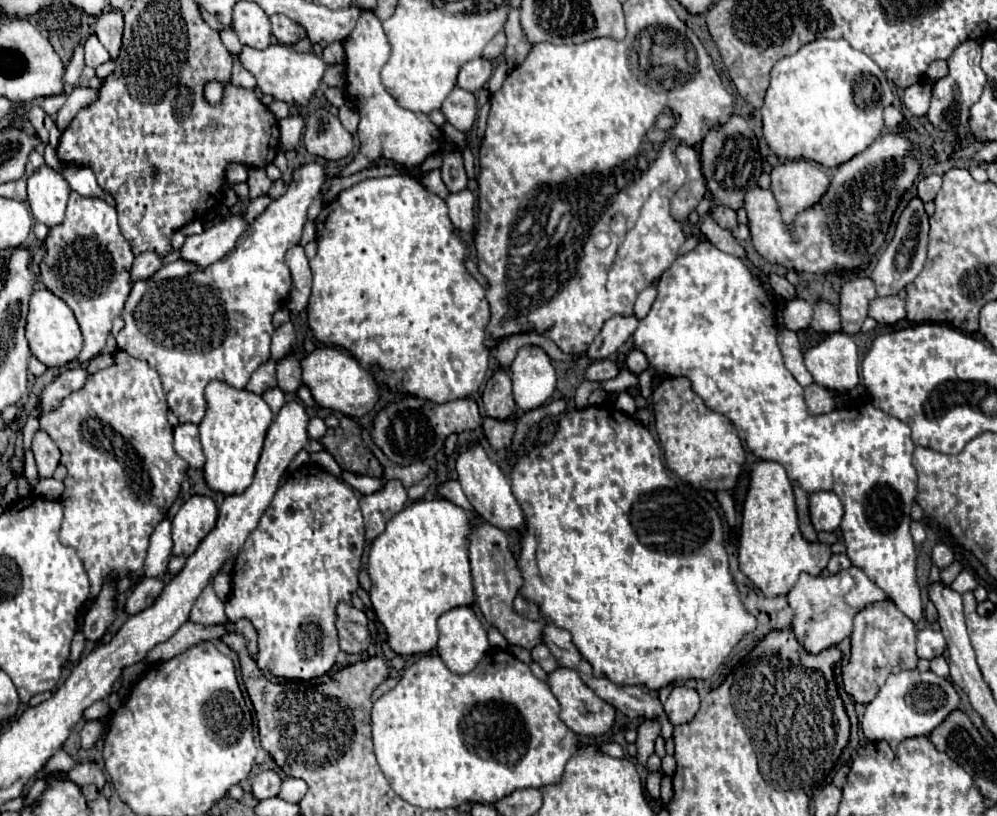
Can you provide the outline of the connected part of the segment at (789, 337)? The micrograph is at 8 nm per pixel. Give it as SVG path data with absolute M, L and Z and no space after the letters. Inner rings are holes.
M780 328L777 336L777 341L782 350L782 356L784 356L784 364L786 368L792 372L792 376L798 380L800 386L810 386L812 384L812 376L810 372L806 370L804 366L804 360L802 360L802 350L800 350L800 344L798 344L798 338L796 338L796 332L788 330L786 328Z

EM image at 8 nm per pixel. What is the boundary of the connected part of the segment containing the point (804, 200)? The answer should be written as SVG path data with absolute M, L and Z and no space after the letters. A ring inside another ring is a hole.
M808 160L784 162L772 170L770 178L770 190L778 200L786 224L790 224L798 212L818 202L828 186L828 174L816 162Z

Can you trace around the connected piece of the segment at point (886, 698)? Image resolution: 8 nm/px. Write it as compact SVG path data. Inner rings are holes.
M906 670L900 674L892 674L886 680L874 702L866 706L866 714L860 726L868 740L886 740L894 748L906 738L928 736L954 710L958 710L958 706L960 706L960 696L950 680L936 676L932 670L928 672Z

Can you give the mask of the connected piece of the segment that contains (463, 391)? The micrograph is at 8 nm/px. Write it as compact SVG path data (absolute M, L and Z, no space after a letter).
M404 176L372 178L372 180L364 180L350 186L348 190L340 192L340 196L334 202L324 206L320 216L316 218L316 230L318 230L316 234L318 254L310 260L314 286L312 286L312 296L306 310L308 324L316 340L326 346L340 346L348 350L350 354L354 354L354 358L358 358L358 362L362 362L362 366L366 366L366 362L378 362L378 366L382 366L382 370L378 370L378 378L382 378L382 382L388 384L388 388L392 390L406 390L408 394L414 394L418 398L426 398L438 404L474 394L480 388L488 370L490 350L484 346L484 326L490 318L490 310L488 310L484 288L464 268L464 258L468 256L468 248L456 236L456 230L448 218L446 202L440 196L428 192L414 178L404 178Z

